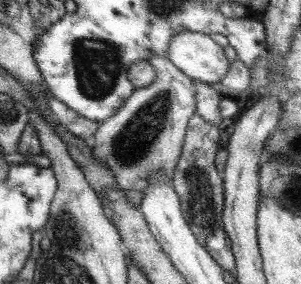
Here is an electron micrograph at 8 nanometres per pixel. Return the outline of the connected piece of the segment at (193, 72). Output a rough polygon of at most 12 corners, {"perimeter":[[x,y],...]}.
{"perimeter":[[181,32],[167,59],[189,80],[215,86],[228,73],[223,47]]}

